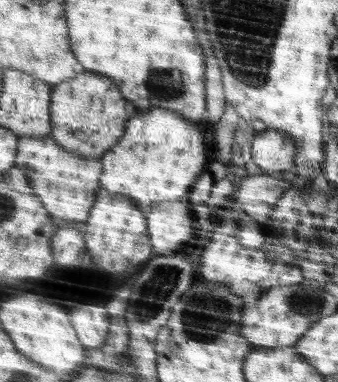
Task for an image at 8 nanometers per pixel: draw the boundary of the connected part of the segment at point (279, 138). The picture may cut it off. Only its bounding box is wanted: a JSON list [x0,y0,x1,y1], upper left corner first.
[252,128,299,176]

